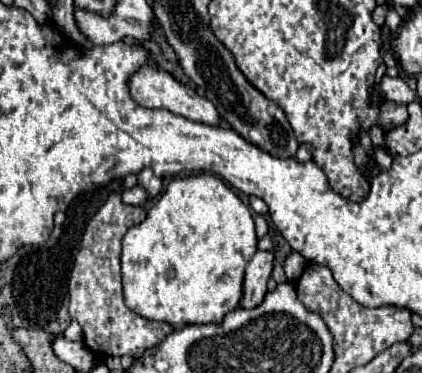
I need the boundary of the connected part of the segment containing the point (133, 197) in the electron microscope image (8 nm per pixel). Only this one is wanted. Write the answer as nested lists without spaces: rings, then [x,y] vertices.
[[[134,187],[134,189],[122,193],[122,201],[128,203],[128,205],[144,205],[148,201],[148,197],[146,197],[146,191],[144,189]]]

